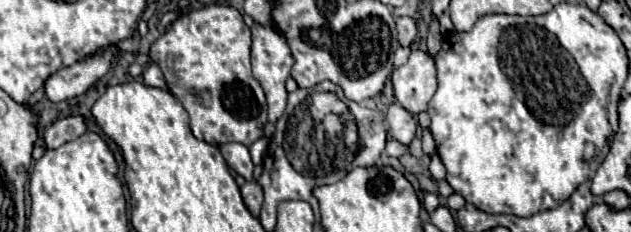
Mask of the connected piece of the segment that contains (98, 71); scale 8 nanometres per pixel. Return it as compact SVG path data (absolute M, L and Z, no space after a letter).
M107 47L93 57L77 61L71 67L63 67L45 81L45 95L51 103L61 103L83 95L93 87L109 69L113 61L115 47Z

